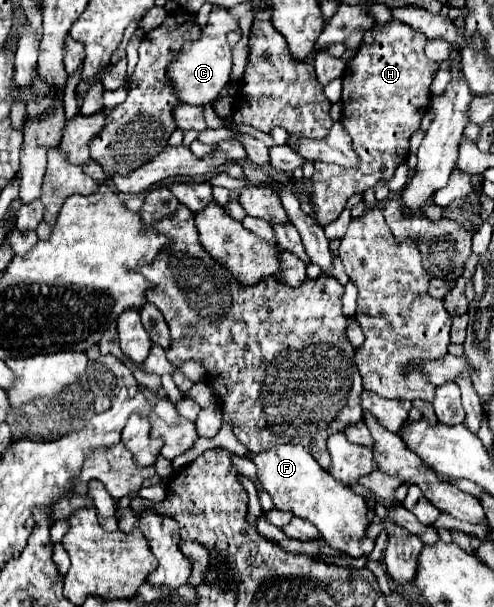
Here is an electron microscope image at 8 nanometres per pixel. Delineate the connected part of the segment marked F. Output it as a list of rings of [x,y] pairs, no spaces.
[[[285,443],[251,455],[251,461],[257,465],[257,479],[271,495],[275,507],[311,521],[321,531],[329,547],[349,553],[351,557],[363,557],[373,549],[373,541],[365,539],[369,523],[365,499],[355,495],[351,487],[337,483],[305,447]]]

